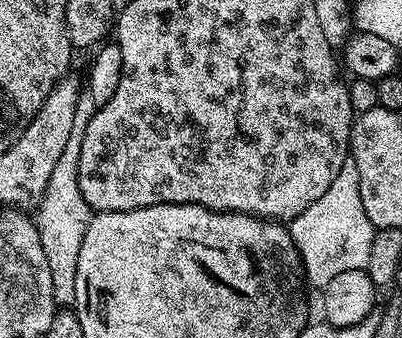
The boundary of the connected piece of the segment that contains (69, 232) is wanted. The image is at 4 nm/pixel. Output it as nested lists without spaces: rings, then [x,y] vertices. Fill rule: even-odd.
[[[88,96],[78,99],[76,120],[68,136],[68,148],[64,148],[64,156],[56,160],[52,180],[48,180],[48,188],[44,192],[42,203],[36,207],[40,244],[44,244],[44,256],[48,260],[48,268],[52,268],[54,300],[62,308],[70,308],[74,305],[76,260],[80,260],[80,244],[84,244],[84,232],[88,232],[88,224],[92,217],[90,206],[80,192],[78,169],[80,168],[80,144],[84,144],[84,128],[88,128],[88,120],[92,120],[95,109],[93,100]]]

